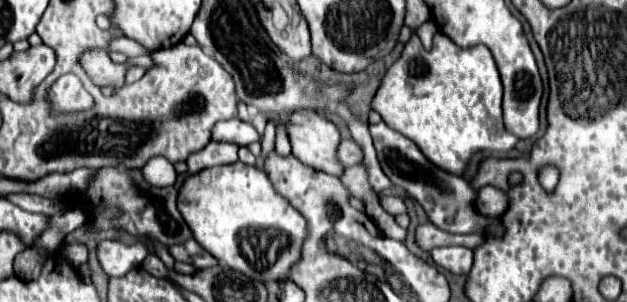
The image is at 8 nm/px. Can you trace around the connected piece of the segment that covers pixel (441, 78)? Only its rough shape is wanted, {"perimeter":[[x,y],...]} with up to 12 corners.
{"perimeter":[[407,41],[373,99],[433,165],[511,151],[485,45]]}

